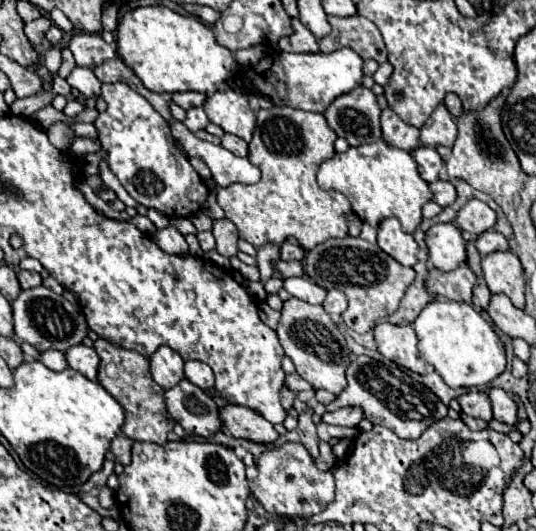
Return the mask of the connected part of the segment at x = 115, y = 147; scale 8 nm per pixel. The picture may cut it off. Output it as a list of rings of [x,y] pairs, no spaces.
[[[102,84],[102,98],[108,108],[98,114],[94,126],[102,150],[108,154],[106,162],[126,192],[146,208],[156,208],[168,218],[186,218],[200,210],[208,196],[208,188],[188,158],[178,152],[164,118],[134,92],[128,84]]]

